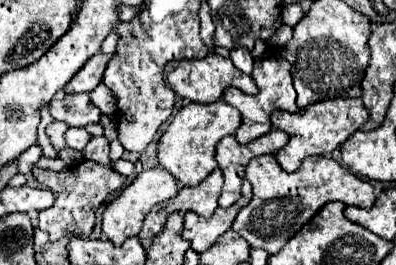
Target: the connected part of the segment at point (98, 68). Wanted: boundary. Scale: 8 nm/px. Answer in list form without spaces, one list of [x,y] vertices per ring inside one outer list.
[[[95,54],[91,56],[85,66],[71,78],[71,82],[65,86],[65,92],[91,92],[99,82],[105,72],[105,64],[113,58],[115,54]]]

